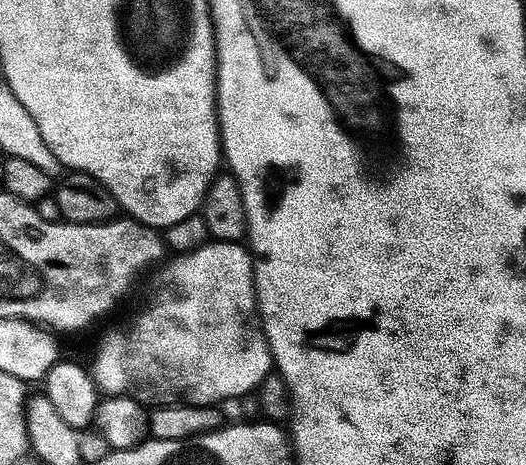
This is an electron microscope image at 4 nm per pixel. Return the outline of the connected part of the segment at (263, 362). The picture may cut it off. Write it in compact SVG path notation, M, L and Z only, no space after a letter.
M210 241L205 248L201 248L192 254L181 254L172 257L172 262L158 271L159 279L151 290L151 299L147 307L135 318L135 323L128 328L127 334L119 334L115 342L103 342L99 351L95 354L95 366L93 373L95 383L99 385L100 391L107 396L143 396L139 394L152 394L155 398L180 398L180 403L192 406L216 407L223 402L231 402L234 398L241 398L249 393L251 395L258 391L264 380L274 371L274 358L269 348L268 338L264 334L262 318L259 317L259 300L256 292L255 264L250 249L242 243Z

